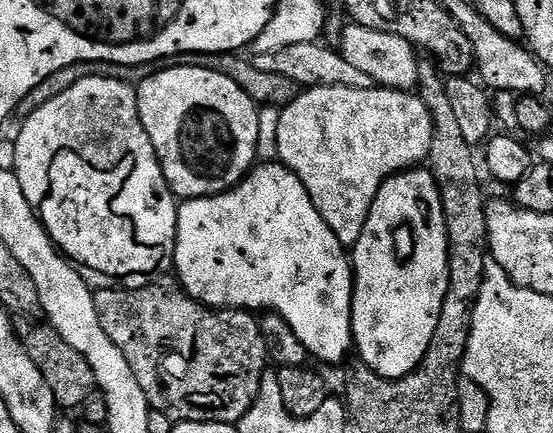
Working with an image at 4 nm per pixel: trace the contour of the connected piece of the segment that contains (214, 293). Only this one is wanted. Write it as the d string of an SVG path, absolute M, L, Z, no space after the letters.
M278 161L267 163L264 167L256 166L241 182L229 191L223 191L219 195L210 195L204 199L189 199L179 203L179 216L177 217L177 229L175 230L175 261L173 264L177 282L192 299L212 309L242 309L248 313L275 312L280 315L293 329L293 333L300 339L301 345L307 350L308 356L324 359L327 363L339 363L353 347L351 338L351 296L355 293L355 281L353 278L353 263L349 258L348 248L344 247L333 229L317 213L309 193L303 182Z

